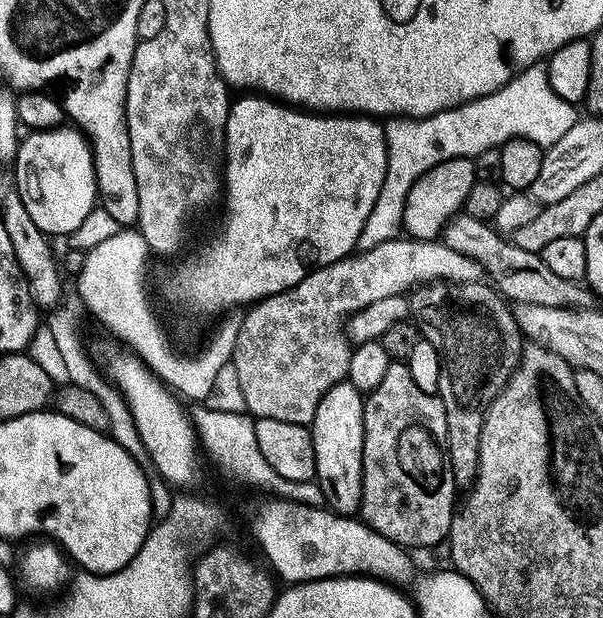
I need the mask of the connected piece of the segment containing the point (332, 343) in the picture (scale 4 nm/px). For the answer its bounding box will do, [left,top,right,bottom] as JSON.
[230,236,481,427]

